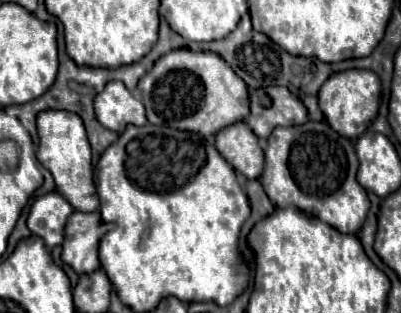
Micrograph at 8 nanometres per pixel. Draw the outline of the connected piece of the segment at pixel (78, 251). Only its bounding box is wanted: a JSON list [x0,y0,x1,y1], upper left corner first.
[61,213,109,275]

